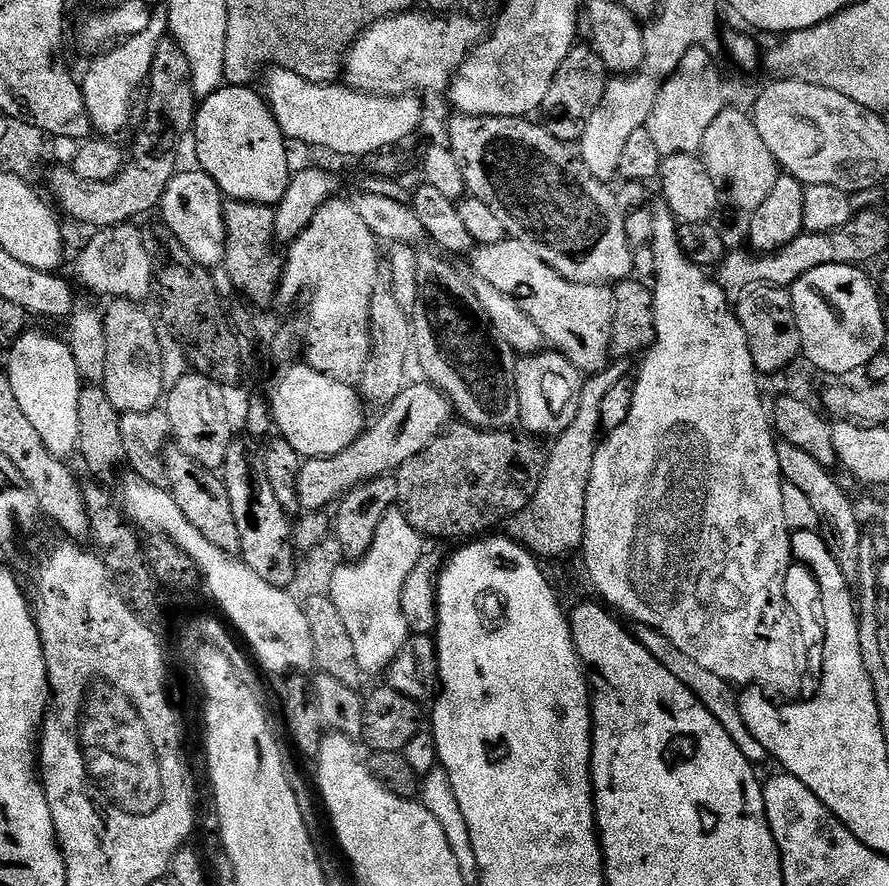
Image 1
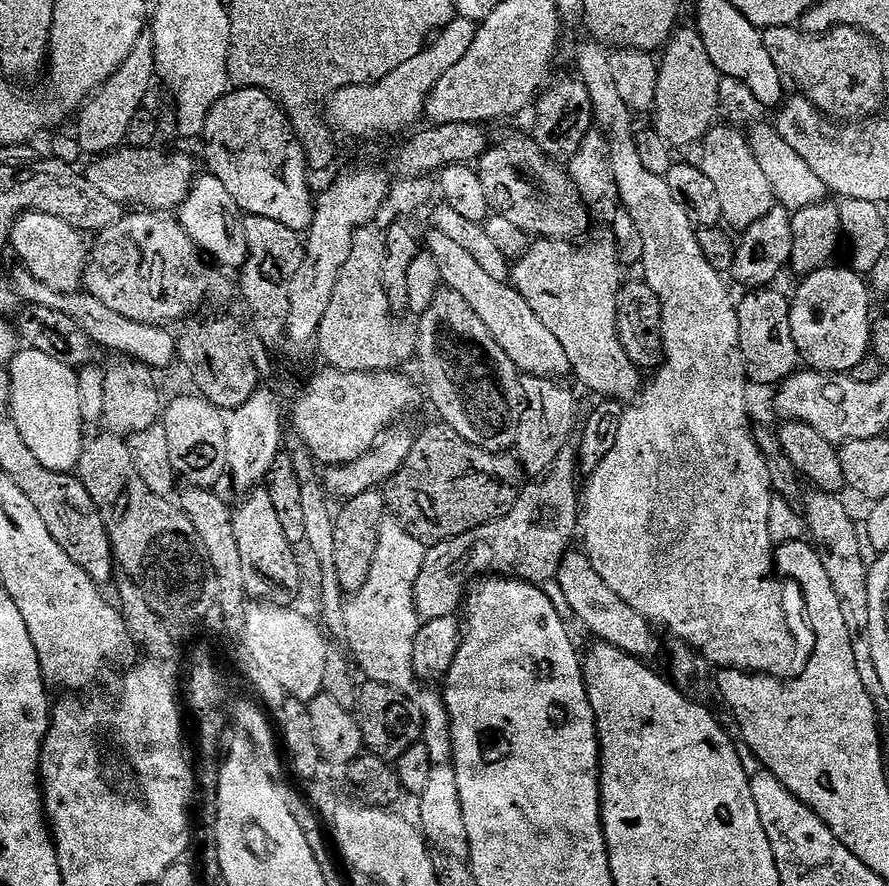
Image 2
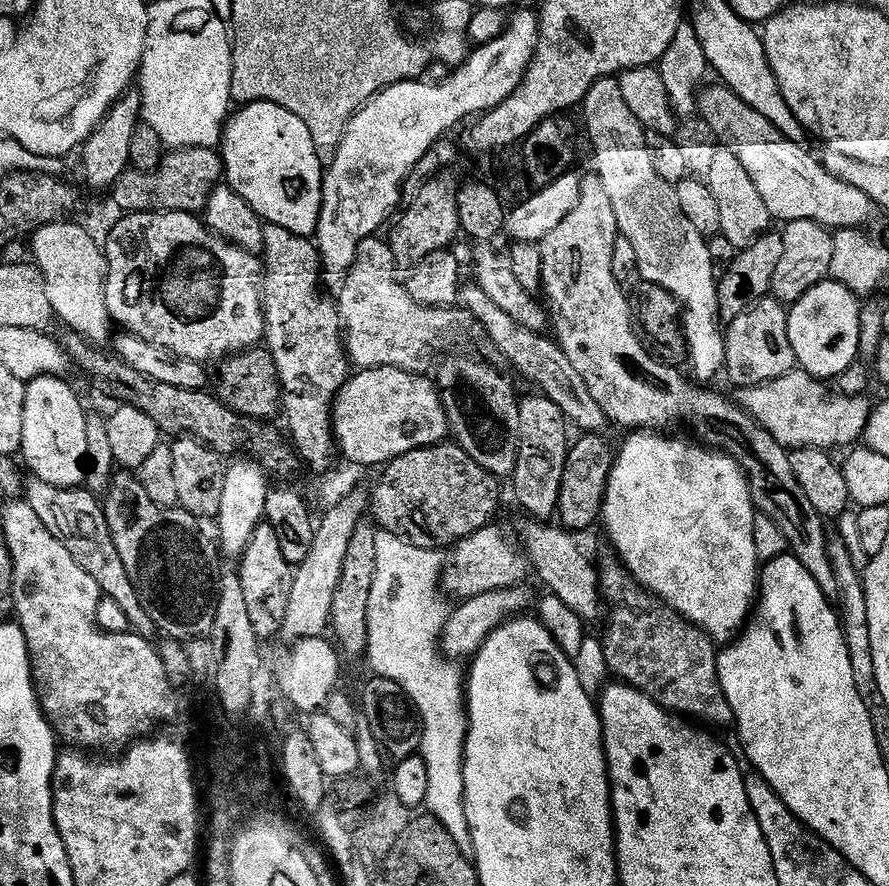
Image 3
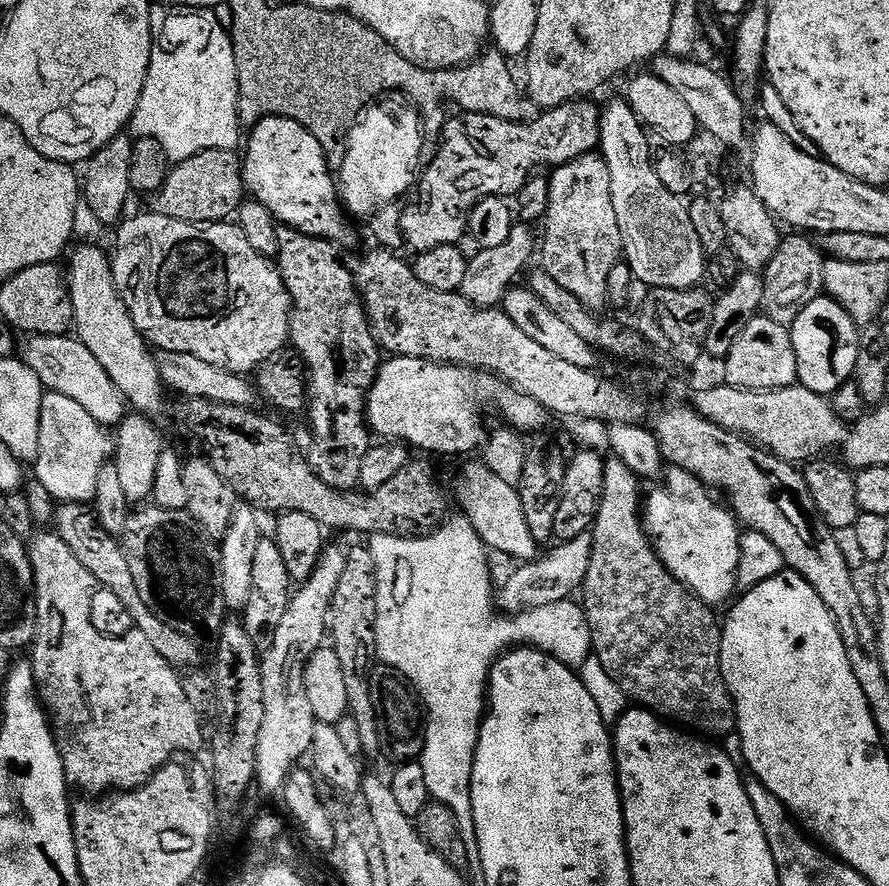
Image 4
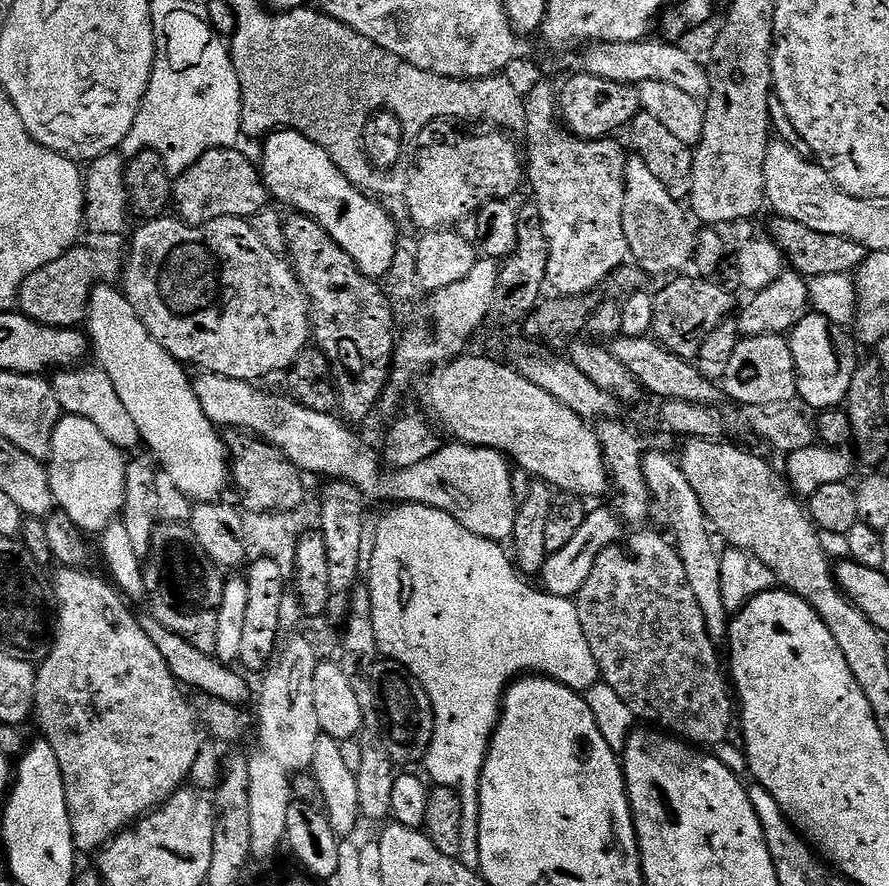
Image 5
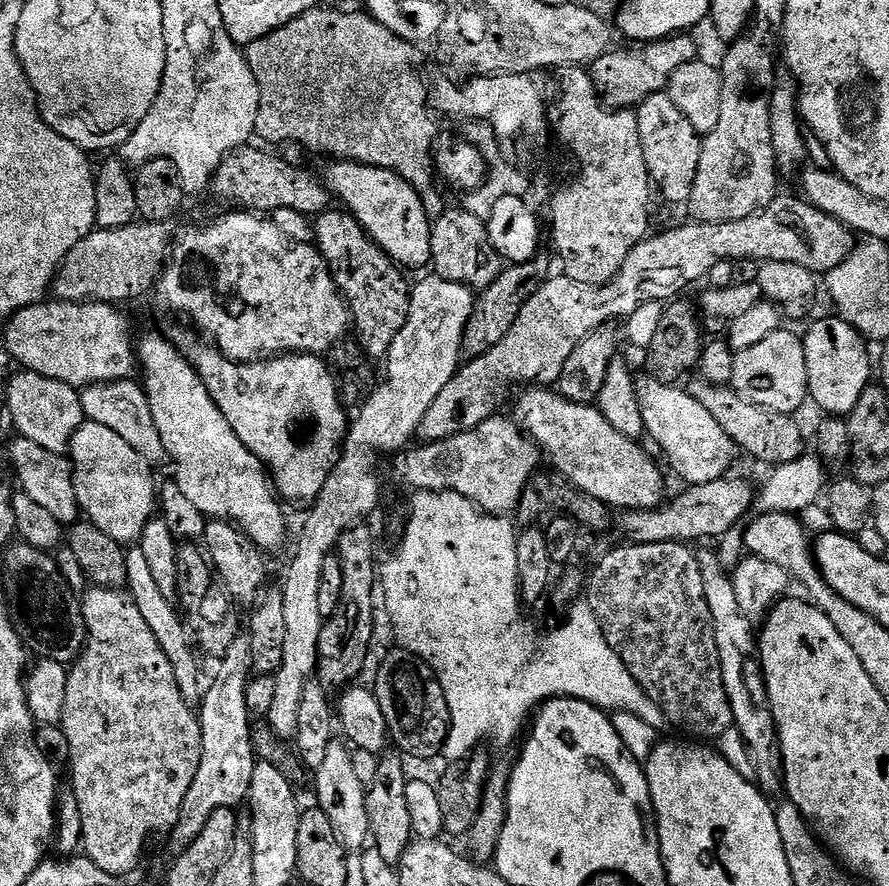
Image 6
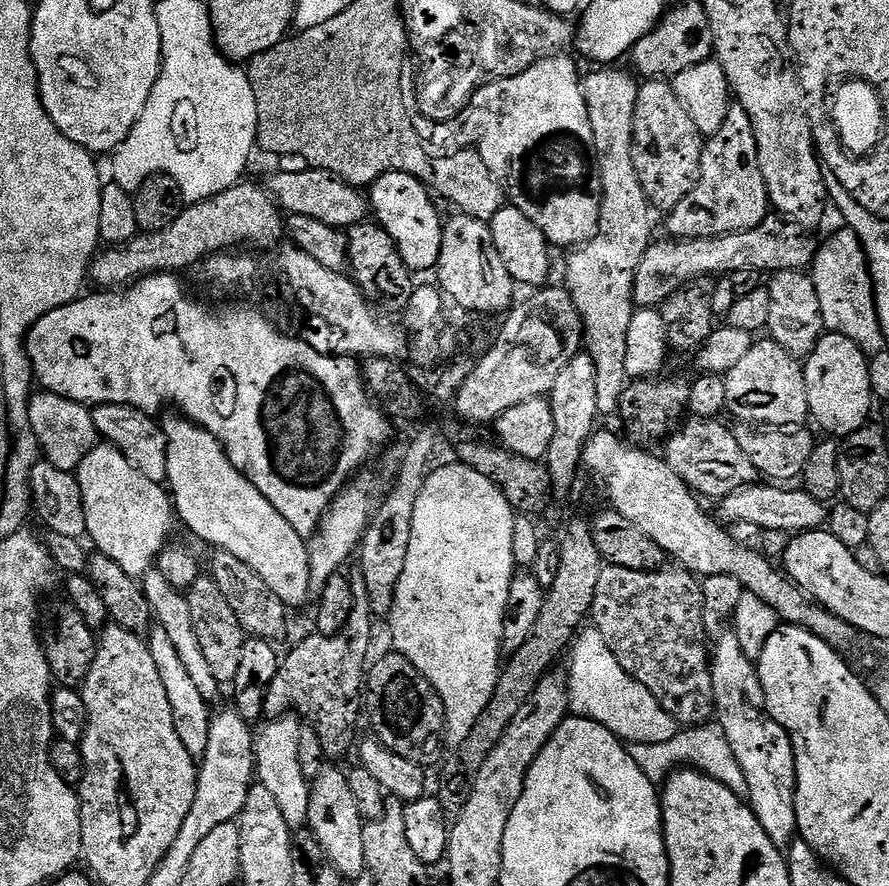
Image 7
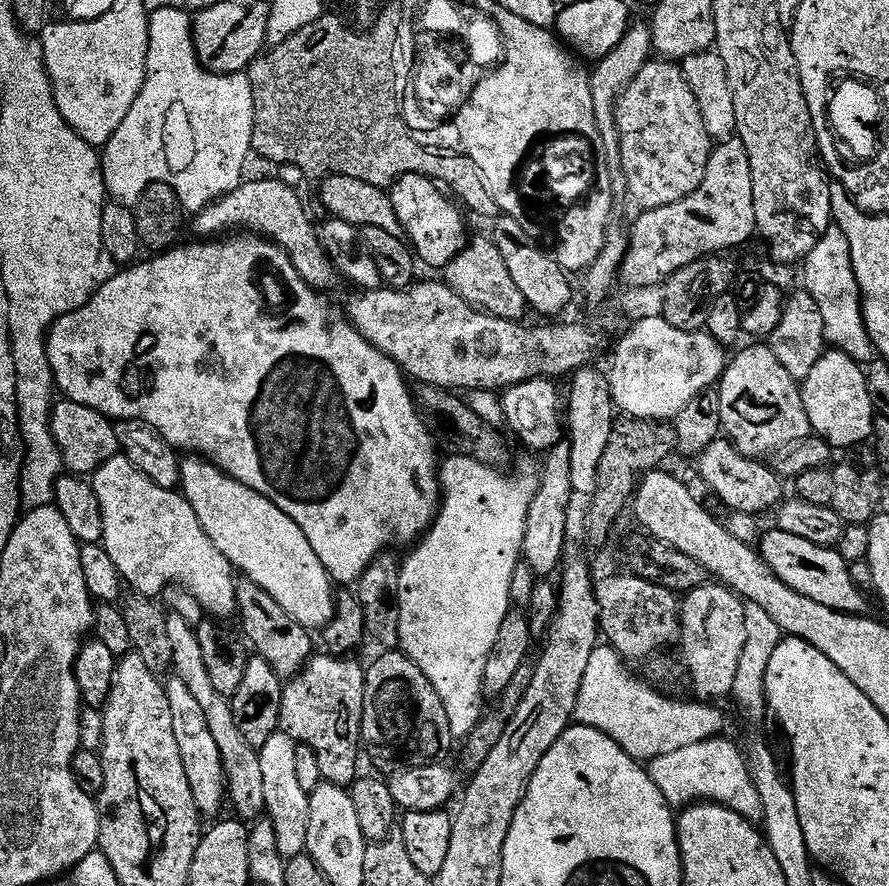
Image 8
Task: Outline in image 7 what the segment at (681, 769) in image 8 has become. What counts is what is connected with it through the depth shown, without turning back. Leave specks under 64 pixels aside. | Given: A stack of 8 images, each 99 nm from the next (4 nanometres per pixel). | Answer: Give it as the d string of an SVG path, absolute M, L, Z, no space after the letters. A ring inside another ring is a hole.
M715 722L684 726L666 742L627 745L630 758L634 758L638 770L646 774L653 782L665 779L677 766L687 766L697 772L704 772L710 778L725 784L730 790L744 794L747 793L746 774L742 774L742 766L738 766L738 758L734 758L734 750L730 750L730 742L726 742L726 730Z

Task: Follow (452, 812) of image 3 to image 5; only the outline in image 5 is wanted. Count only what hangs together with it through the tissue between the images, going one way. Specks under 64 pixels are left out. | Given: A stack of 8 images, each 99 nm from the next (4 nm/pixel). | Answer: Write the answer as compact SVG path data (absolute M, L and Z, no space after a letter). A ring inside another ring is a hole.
M400 504L393 512L388 512L380 520L376 528L376 541L372 544L372 561L367 561L366 576L368 581L366 587L372 599L372 617L374 618L374 634L380 647L381 653L386 657L393 656L400 664L405 664L413 672L415 683L424 689L428 701L432 704L434 723L430 743L427 745L428 753L424 756L424 768L428 771L431 782L438 788L449 788L456 792L462 802L462 834L458 845L458 859L460 863L473 870L480 867L480 851L478 850L478 822L480 821L480 775L484 769L484 763L488 757L488 744L492 735L496 732L496 726L500 723L500 710L504 693L509 684L513 683L521 674L539 674L548 677L549 680L556 680L559 684L573 688L574 691L584 694L592 685L599 683L600 669L597 660L594 658L591 640L586 638L582 626L578 622L578 610L575 603L566 597L549 595L548 592L539 587L531 588L522 579L513 557L504 553L503 543L487 540L478 534L470 534L466 526L458 523L453 516L446 514L437 508L431 508L425 504ZM448 651L457 652L460 655L460 676L452 669L452 656Z

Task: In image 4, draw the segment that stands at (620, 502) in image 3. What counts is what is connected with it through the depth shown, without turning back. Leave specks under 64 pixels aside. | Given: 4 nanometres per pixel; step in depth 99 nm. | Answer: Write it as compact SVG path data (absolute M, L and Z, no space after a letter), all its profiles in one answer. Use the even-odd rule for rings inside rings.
M672 470L665 488L656 488L649 496L647 493L642 519L652 549L666 570L670 570L678 583L694 593L703 604L717 606L724 603L727 605L733 599L732 591L736 584L738 588L735 572L739 573L742 568L742 528L731 511L711 495L715 496L698 477Z

